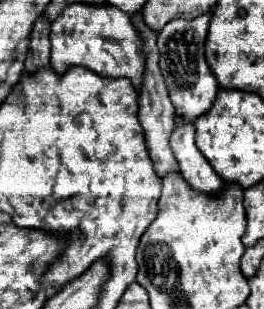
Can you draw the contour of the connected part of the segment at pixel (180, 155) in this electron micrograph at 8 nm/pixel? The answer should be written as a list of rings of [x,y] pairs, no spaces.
[[[175,117],[175,129],[169,143],[181,175],[193,189],[201,193],[217,193],[223,187],[223,179],[213,171],[195,145],[195,127],[191,121],[181,121],[181,117]]]

